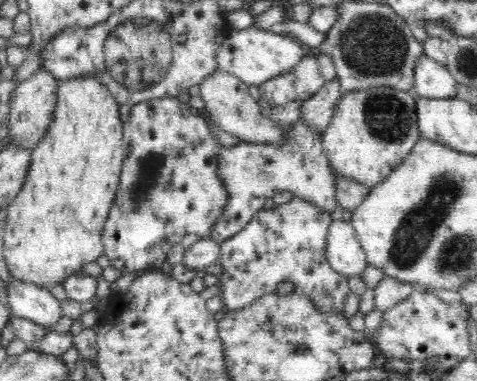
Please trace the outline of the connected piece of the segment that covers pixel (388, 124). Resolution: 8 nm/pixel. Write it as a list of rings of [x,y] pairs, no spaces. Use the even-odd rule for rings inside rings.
[[[377,86],[339,98],[330,125],[322,132],[321,145],[335,174],[373,187],[402,164],[420,138],[413,93]]]

